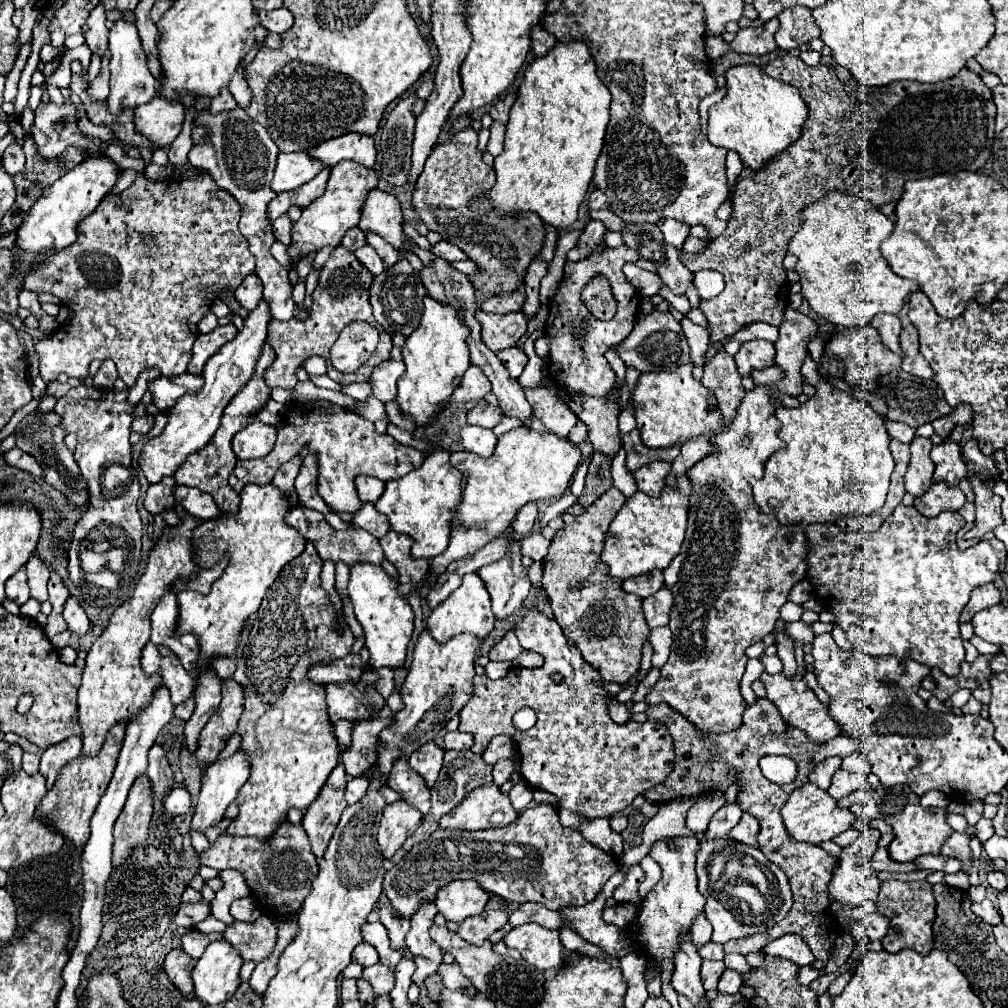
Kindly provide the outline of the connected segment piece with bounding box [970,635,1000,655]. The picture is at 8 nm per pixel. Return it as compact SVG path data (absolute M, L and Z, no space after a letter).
M976 635L970 639L970 643L972 643L972 645L978 649L978 653L982 653L982 655L994 655L994 653L1000 651L998 645L992 645L992 643L988 643L988 641L976 637Z

